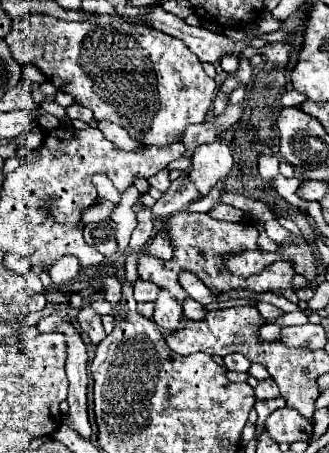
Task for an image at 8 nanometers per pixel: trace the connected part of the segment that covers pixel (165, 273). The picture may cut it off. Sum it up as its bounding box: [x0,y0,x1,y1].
[136,211,311,305]

